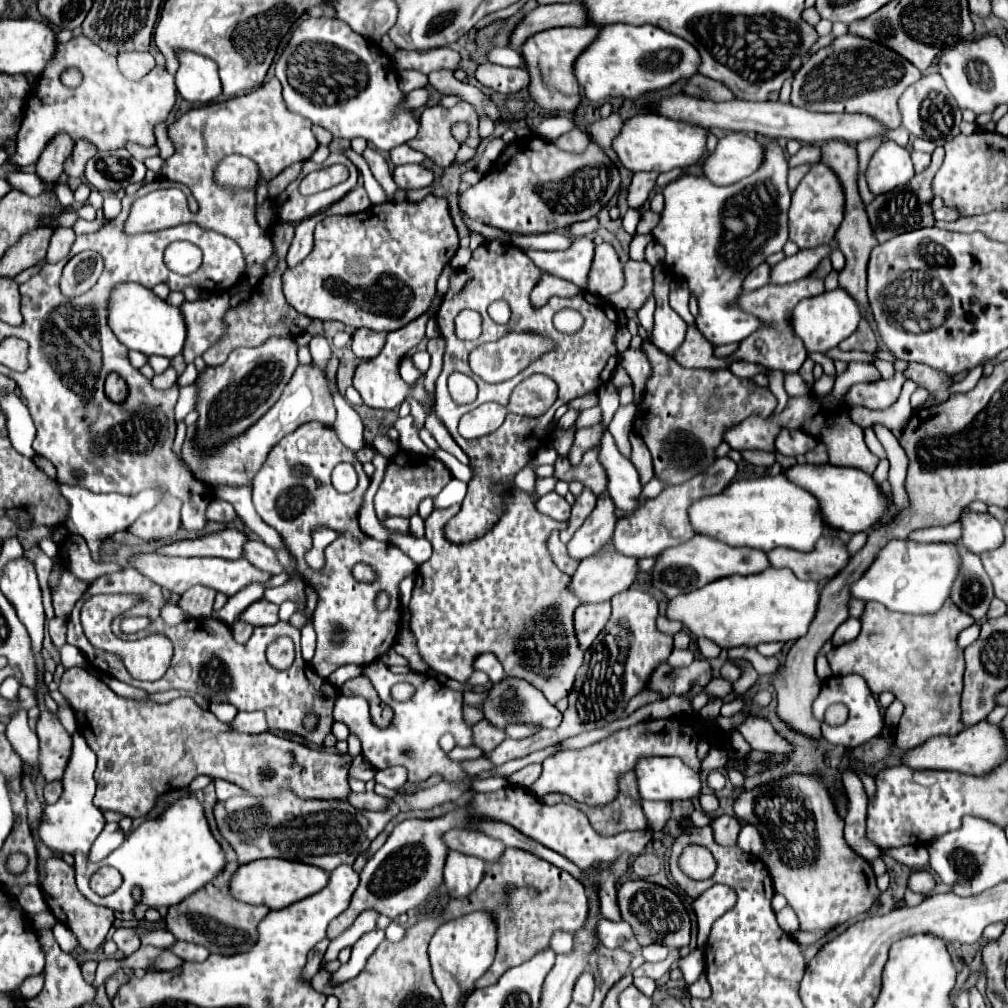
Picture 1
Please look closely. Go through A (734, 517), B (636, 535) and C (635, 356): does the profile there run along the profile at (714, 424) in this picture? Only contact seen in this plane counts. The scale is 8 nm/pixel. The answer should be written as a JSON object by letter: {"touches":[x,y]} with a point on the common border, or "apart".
{"A":"apart","B":{"touches":[694,476]},"C":{"touches":[648,376]}}

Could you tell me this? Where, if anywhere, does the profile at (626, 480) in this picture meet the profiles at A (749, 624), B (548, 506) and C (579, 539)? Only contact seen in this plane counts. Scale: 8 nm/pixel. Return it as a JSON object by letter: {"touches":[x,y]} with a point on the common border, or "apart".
{"A":"apart","B":"apart","C":{"touches":[610,499]}}

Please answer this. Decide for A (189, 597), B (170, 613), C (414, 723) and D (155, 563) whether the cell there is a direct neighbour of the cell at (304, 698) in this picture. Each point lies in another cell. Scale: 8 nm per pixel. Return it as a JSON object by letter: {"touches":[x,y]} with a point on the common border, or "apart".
{"A":{"touches":[199,618]},"B":{"touches":[178,622]},"C":{"touches":[333,706]},"D":{"touches":[147,577]}}

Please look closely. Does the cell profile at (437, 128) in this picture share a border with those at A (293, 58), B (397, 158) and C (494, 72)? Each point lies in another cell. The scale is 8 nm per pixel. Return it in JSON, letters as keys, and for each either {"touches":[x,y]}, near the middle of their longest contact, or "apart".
{"A":{"touches":[417,132]},"B":{"touches":[416,149]},"C":"apart"}

